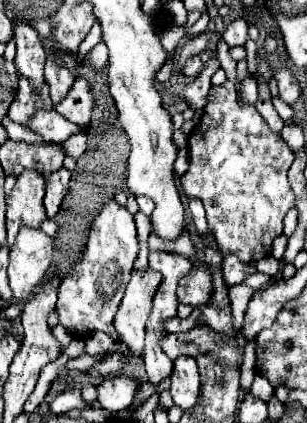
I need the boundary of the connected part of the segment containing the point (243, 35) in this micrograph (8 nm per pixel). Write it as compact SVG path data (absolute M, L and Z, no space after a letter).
M237 18L237 20L233 20L233 22L227 24L225 34L223 34L223 40L225 40L225 44L229 48L243 46L247 42L247 38L249 36L247 36L247 22L245 22L245 18Z

